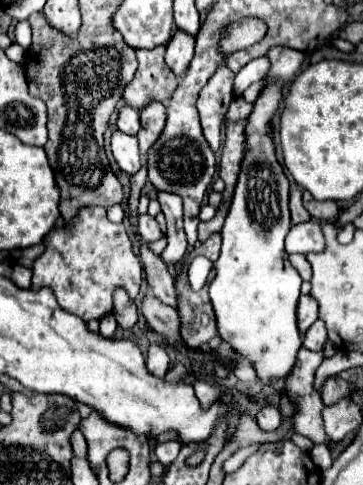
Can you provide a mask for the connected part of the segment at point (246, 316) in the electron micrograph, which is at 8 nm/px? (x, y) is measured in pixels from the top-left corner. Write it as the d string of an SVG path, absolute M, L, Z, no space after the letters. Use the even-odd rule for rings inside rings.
M275 46L267 52L267 56L271 60L269 76L277 78L277 82L261 92L255 102L255 110L249 114L249 150L245 152L235 196L223 224L221 256L215 262L217 274L209 286L209 296L217 318L217 334L253 366L261 386L273 386L273 380L285 378L293 370L297 352L303 346L295 318L297 300L301 294L301 276L291 266L289 254L283 246L283 240L291 228L287 206L289 180L275 158L273 140L265 132L279 106L283 84L297 74L305 54Z

